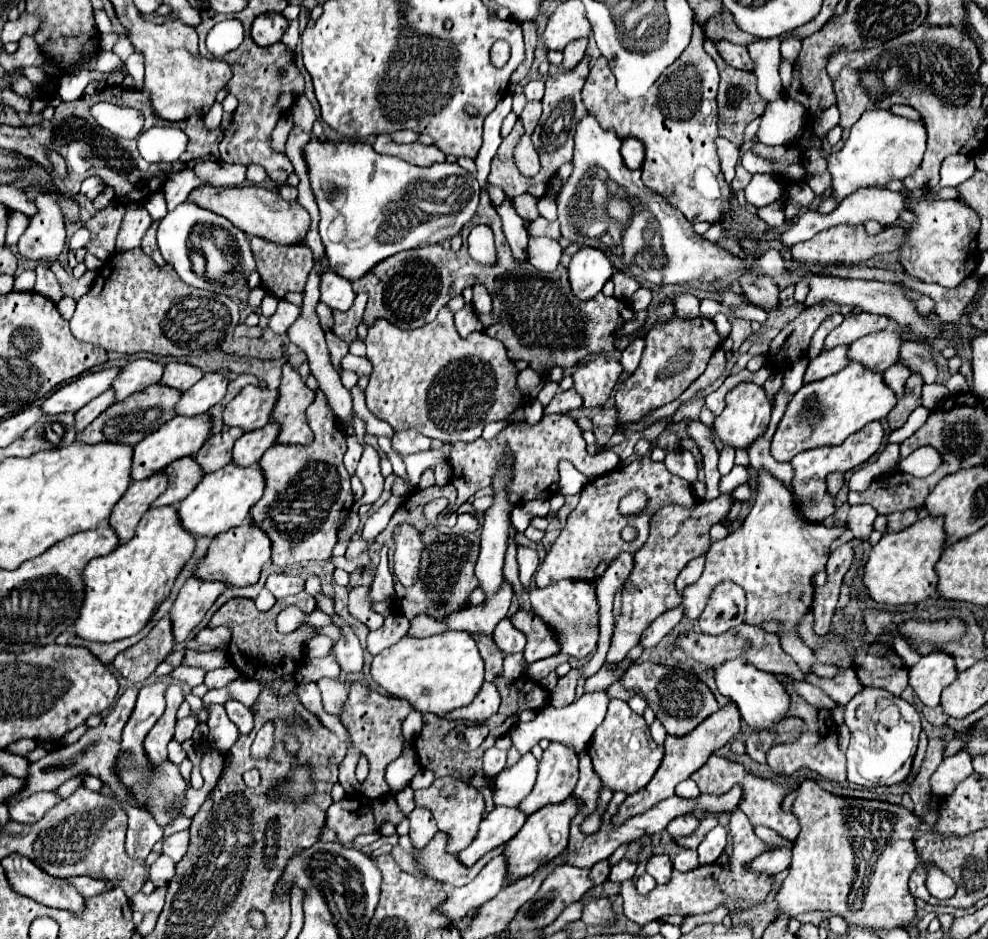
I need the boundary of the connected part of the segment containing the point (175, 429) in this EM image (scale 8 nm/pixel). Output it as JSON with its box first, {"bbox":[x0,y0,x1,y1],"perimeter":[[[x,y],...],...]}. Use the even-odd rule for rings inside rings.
{"bbox":[132,413,212,479],"perimeter":[[[208,413],[196,415],[196,417],[184,417],[176,415],[168,423],[164,423],[156,433],[150,433],[144,437],[136,447],[134,447],[134,463],[132,463],[132,479],[146,479],[152,473],[162,471],[168,467],[172,461],[186,457],[186,455],[196,455],[204,441],[212,435],[212,417]]]}

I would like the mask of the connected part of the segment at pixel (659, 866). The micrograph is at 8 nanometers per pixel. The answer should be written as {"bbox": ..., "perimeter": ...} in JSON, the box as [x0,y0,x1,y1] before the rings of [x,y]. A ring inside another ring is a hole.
{"bbox":[646,855,672,883],"perimeter":[[[652,855],[648,859],[648,865],[646,865],[646,871],[658,881],[658,883],[666,883],[672,875],[672,861],[668,855]]]}

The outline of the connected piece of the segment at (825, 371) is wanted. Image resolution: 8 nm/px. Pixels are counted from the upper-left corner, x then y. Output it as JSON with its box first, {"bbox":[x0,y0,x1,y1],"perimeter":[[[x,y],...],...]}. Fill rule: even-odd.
{"bbox":[804,345,848,383],"perimeter":[[[838,345],[836,349],[822,351],[816,359],[810,361],[804,375],[804,383],[834,375],[836,371],[842,371],[846,365],[848,365],[848,345]]]}

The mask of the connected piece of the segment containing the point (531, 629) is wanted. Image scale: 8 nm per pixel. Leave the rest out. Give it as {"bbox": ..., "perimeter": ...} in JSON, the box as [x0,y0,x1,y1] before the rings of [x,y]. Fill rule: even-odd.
{"bbox":[512,611,560,663],"perimeter":[[[518,611],[512,617],[512,623],[526,635],[526,647],[524,647],[524,659],[528,663],[534,663],[538,659],[546,659],[554,653],[560,651],[554,633],[548,629],[548,625],[534,613],[526,613],[526,611]]]}

